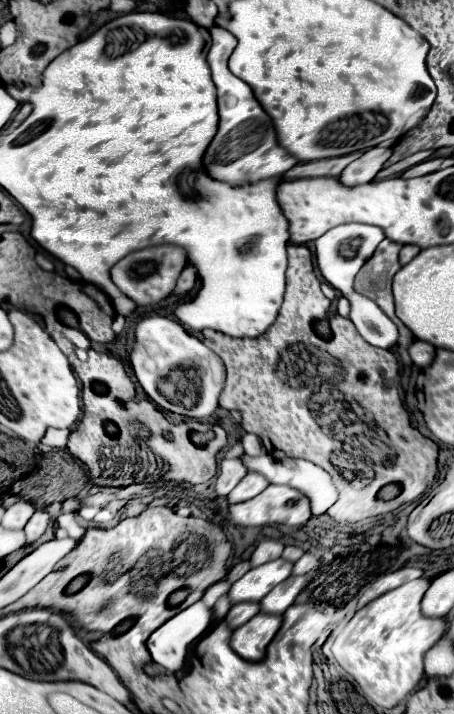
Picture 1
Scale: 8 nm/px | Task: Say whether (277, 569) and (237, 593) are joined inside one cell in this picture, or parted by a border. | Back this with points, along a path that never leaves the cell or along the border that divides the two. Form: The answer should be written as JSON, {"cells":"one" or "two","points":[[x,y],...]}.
{"cells":"one","points":[[263,581]]}

